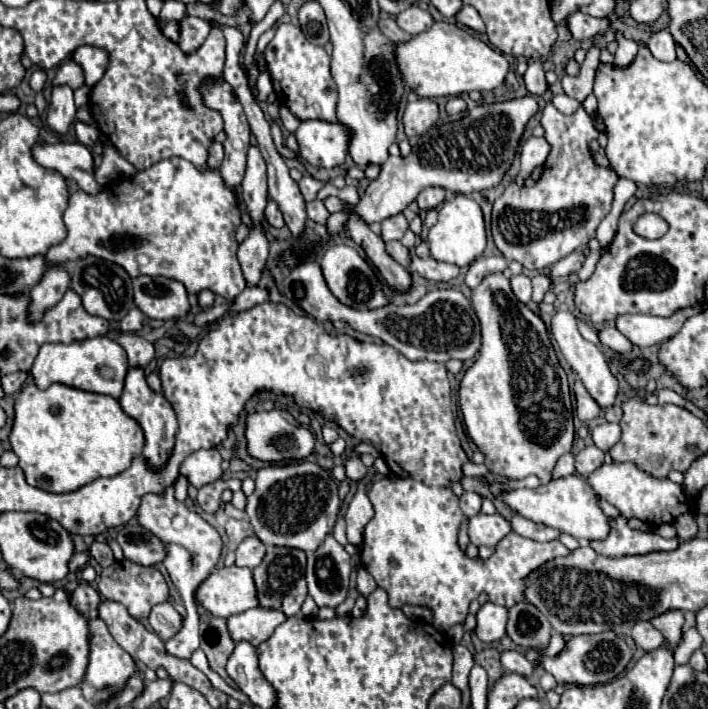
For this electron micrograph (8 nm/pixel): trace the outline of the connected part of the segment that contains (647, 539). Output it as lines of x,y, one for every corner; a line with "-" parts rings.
618,515
616,519
608,517
610,533
606,539
592,541
590,547
606,557
624,557
624,555
646,555
652,551
674,551
678,539
664,539
658,533
646,533
630,529
628,519

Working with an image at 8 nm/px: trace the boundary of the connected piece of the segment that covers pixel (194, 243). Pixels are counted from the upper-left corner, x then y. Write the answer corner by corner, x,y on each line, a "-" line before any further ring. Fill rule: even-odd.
170,157
136,173
130,183
130,191
100,191
96,197
84,191
74,191
70,195
68,209
64,211
68,235
60,245
52,247
44,255
46,261
76,261
86,255
94,255
124,267
132,279
140,275
162,275
180,281
188,293
210,289
228,301
246,289
244,275
236,259
238,243
234,239
234,231
240,225
240,209
232,191
224,185
220,171
208,169
200,173
192,163
180,157

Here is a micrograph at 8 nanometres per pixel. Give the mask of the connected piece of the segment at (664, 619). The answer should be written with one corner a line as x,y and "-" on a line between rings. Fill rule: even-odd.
666,611
664,615
656,615
656,619
652,619
650,623
666,637
670,647
680,643
682,625
684,625
684,613
682,611

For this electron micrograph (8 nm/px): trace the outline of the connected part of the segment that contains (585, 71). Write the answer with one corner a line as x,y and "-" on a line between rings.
592,47
588,53
586,53
586,61
582,63
580,67
580,73
578,75
566,75
562,77
562,87
566,91
568,97
576,99
576,101
584,101
588,95
592,95
592,83
596,79
596,67
600,65
600,49

